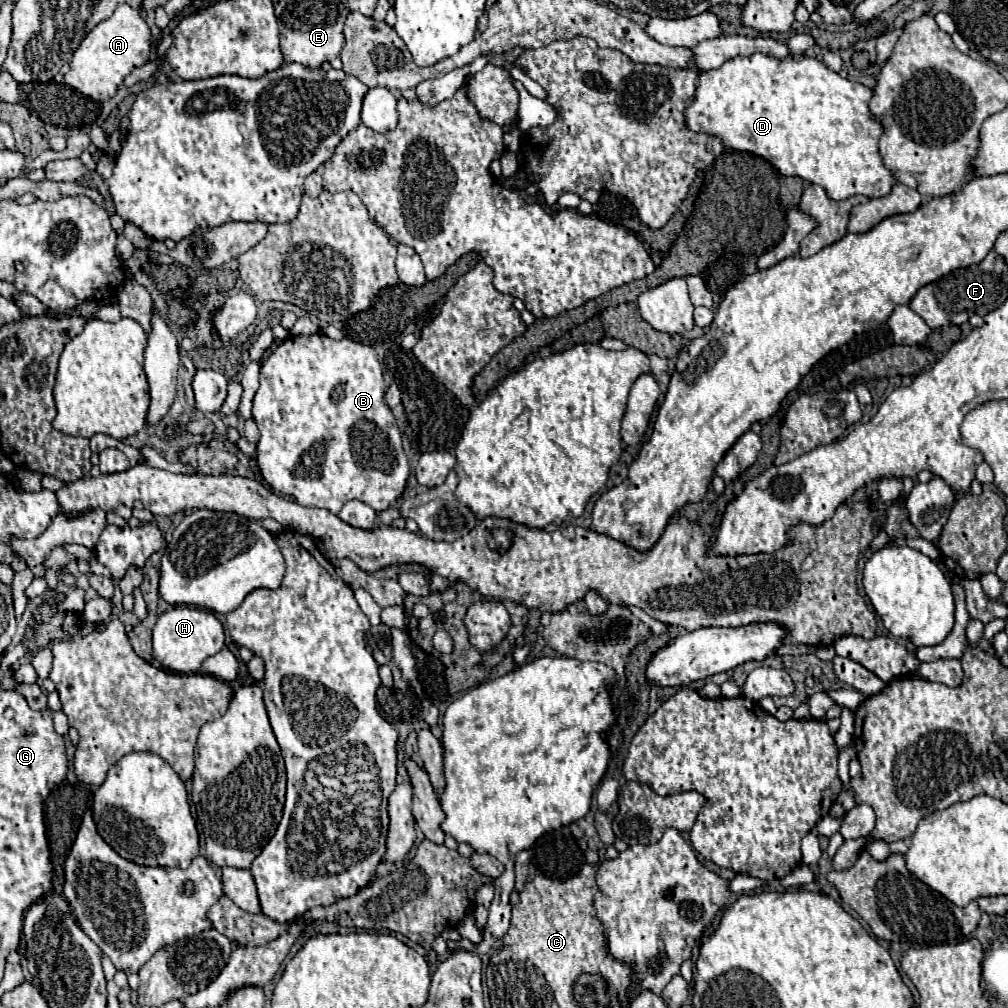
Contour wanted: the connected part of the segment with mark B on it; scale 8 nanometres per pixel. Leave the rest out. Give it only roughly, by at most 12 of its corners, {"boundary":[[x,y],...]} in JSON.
{"boundary":[[290,336],[260,368],[270,488],[332,514],[410,468],[374,348]]}

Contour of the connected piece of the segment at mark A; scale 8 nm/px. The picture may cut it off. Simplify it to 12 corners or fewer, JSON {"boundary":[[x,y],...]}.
{"boundary":[[120,4],[72,54],[64,82],[106,102],[150,56],[140,10]]}

